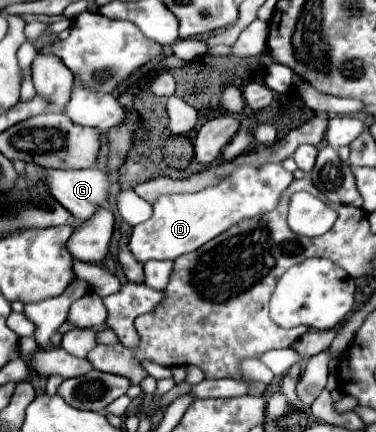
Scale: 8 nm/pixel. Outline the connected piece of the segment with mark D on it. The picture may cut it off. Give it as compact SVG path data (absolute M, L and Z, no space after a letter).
M266 164L262 168L240 166L218 186L204 188L196 194L172 194L162 196L154 202L154 214L142 224L134 226L130 236L130 252L138 262L148 260L176 260L182 254L198 250L210 238L222 234L230 226L238 224L242 218L258 216L274 210L280 194L294 180L282 164Z

